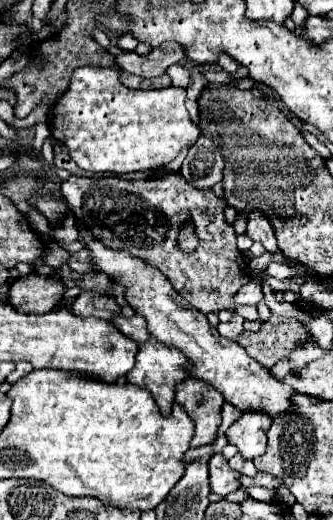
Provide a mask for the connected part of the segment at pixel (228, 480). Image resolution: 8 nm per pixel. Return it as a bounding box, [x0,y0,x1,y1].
[210,454,240,496]

